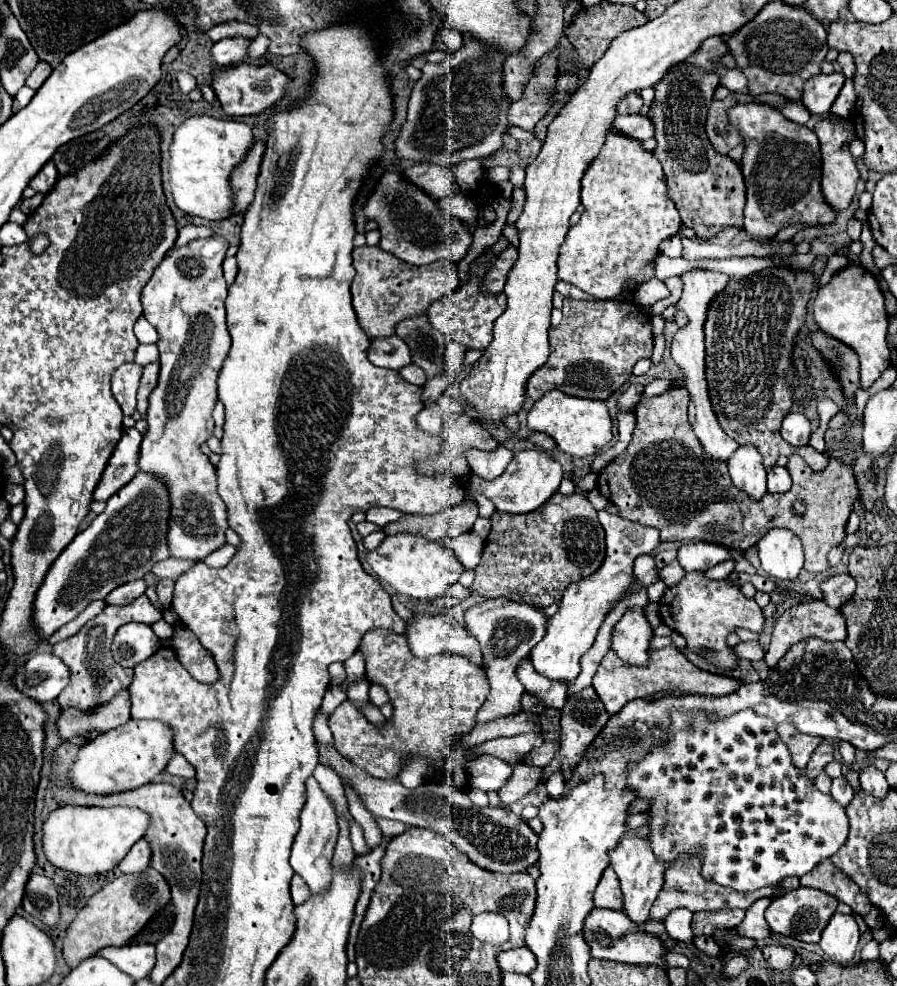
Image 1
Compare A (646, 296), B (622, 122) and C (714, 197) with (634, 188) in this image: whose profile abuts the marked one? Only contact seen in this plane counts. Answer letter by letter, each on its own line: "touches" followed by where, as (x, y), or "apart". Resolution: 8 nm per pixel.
A: touches (645, 280)
B: touches (625, 137)
C: touches (667, 187)

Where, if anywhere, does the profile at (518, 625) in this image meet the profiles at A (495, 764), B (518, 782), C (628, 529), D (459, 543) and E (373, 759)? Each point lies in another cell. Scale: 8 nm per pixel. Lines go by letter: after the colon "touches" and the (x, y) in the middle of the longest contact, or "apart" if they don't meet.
A: apart
B: apart
C: touches (541, 639)
D: apart
E: touches (486, 696)

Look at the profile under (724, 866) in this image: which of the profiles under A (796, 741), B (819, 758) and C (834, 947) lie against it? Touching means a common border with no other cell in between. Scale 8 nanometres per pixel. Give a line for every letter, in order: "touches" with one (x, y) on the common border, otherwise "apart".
A: touches (788, 749)
B: touches (808, 774)
C: apart

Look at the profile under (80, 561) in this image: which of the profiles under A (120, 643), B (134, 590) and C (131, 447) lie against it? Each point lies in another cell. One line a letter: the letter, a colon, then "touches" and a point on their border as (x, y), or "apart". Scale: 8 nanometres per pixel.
A: apart
B: touches (122, 584)
C: touches (122, 486)

